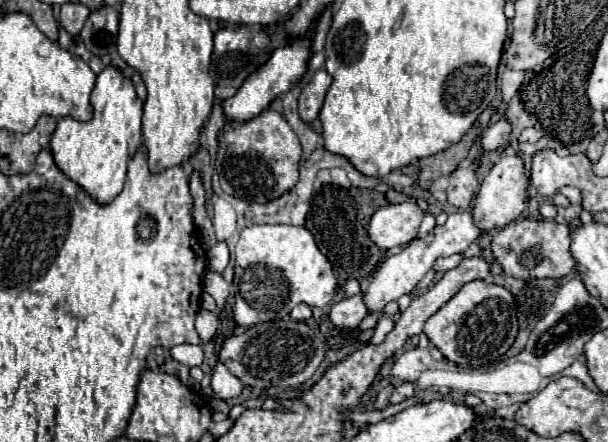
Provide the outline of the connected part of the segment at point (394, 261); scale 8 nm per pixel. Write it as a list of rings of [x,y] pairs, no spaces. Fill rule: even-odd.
[[[454,212],[448,216],[444,226],[434,226],[432,232],[422,238],[422,240],[412,240],[410,246],[406,246],[400,254],[388,256],[380,268],[376,270],[374,278],[370,280],[366,292],[364,292],[364,304],[370,312],[380,312],[388,302],[398,300],[404,294],[410,294],[416,284],[424,278],[424,274],[430,270],[432,262],[440,256],[452,256],[452,254],[462,254],[478,236],[482,230],[474,224],[470,212]]]

